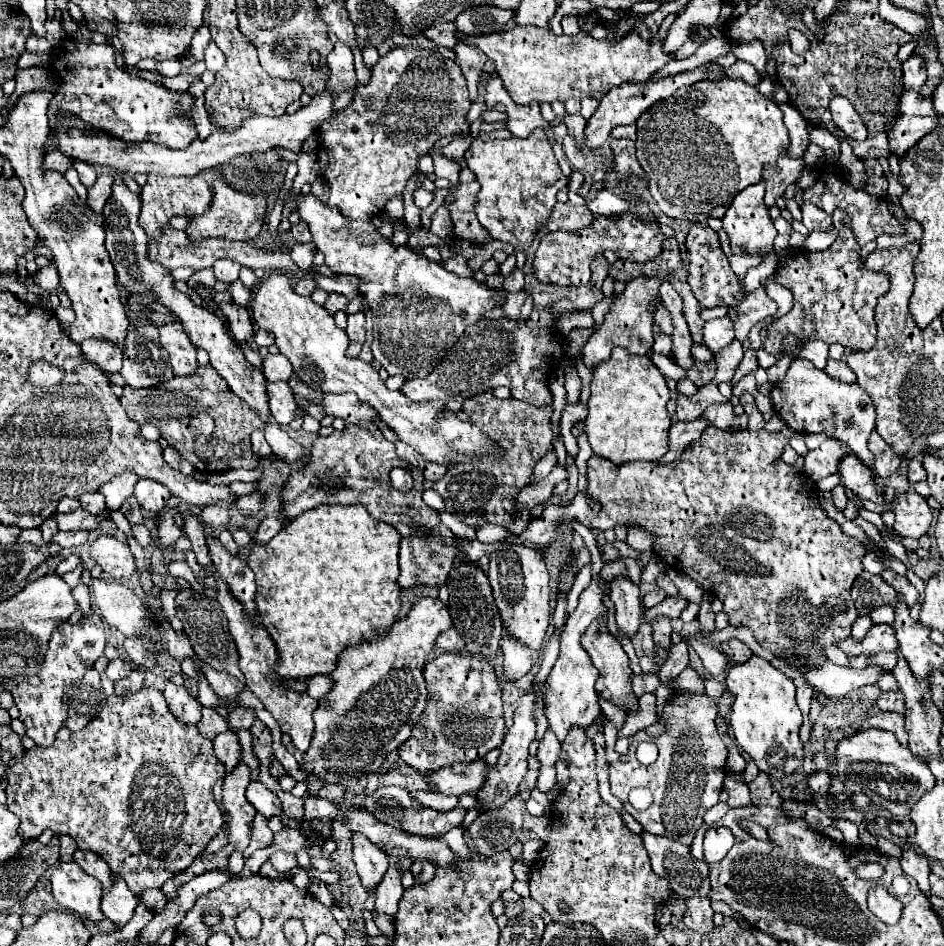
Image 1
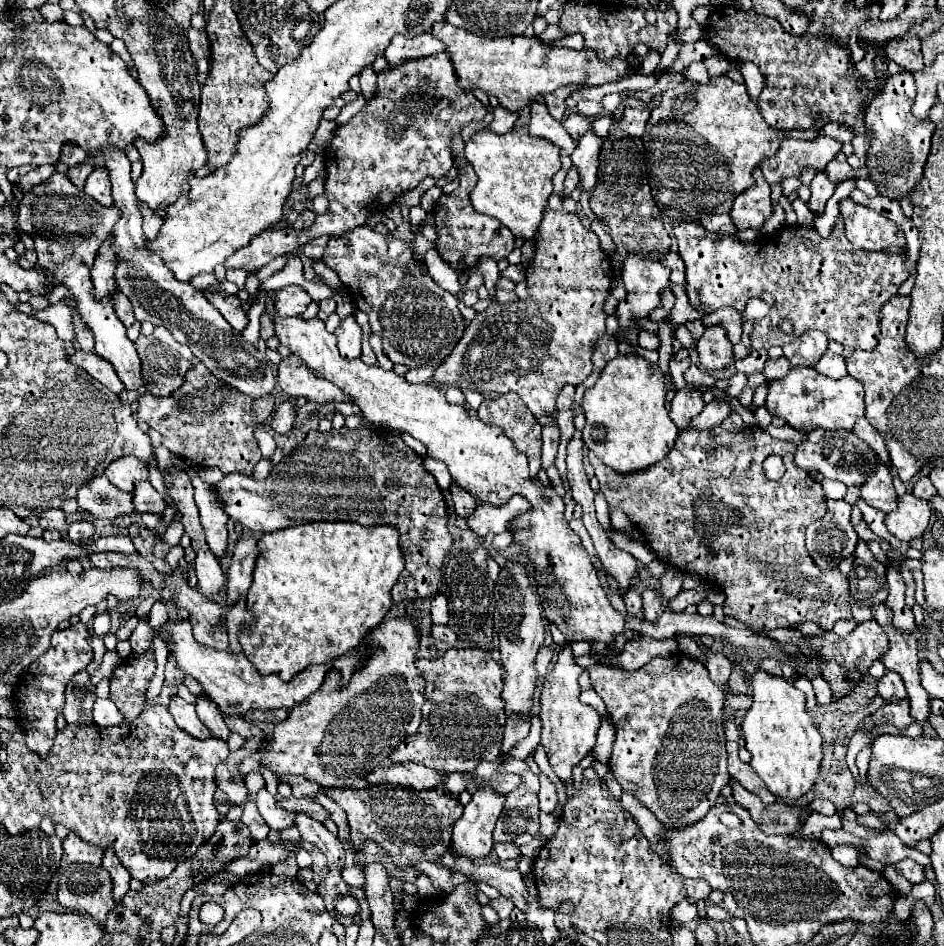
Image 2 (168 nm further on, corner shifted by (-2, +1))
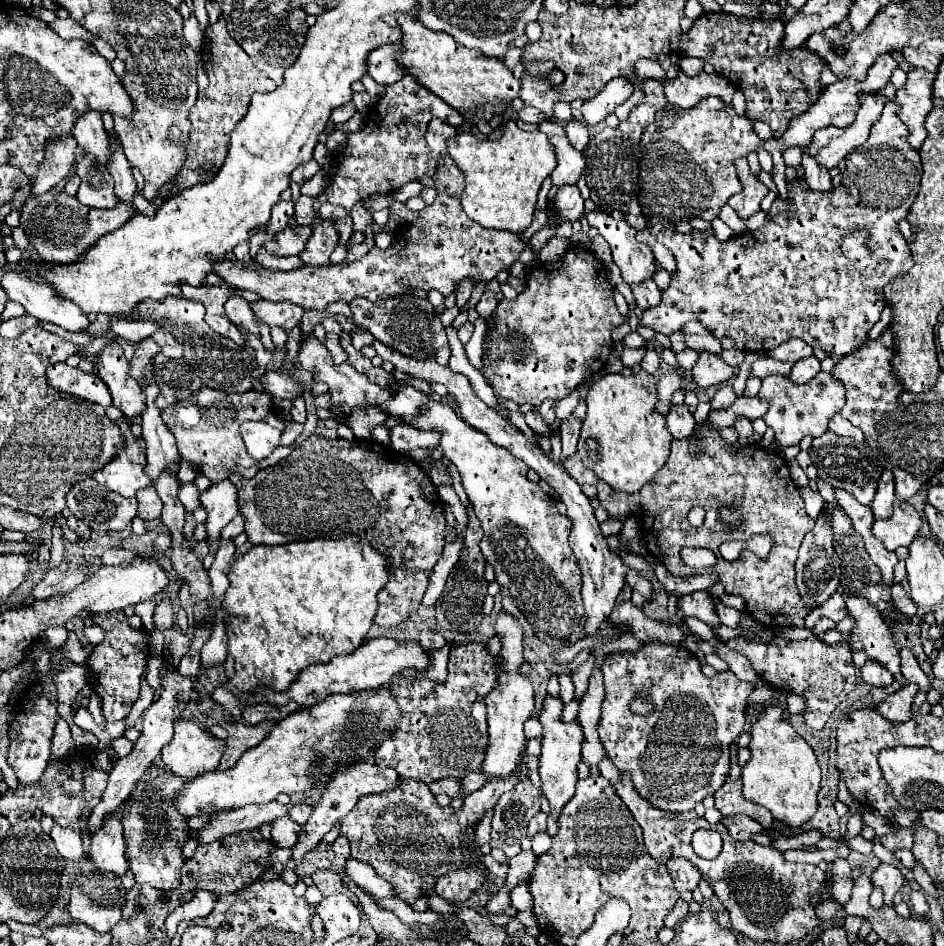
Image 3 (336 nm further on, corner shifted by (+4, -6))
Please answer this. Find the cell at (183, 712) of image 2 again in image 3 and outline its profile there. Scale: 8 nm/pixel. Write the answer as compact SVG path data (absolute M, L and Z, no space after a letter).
M178 718L178 724L174 724L174 738L162 748L160 756L174 774L196 778L202 772L216 770L224 750L224 740L210 736L192 720Z

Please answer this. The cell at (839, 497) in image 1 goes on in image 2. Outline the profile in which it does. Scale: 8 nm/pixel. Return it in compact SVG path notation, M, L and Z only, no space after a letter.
M840 499L840 501L828 501L828 513L820 519L820 521L814 521L808 529L806 529L806 549L808 553L812 555L814 563L820 567L820 569L834 569L838 567L844 559L848 559L858 543L858 535L856 531L852 529L850 525L850 505Z

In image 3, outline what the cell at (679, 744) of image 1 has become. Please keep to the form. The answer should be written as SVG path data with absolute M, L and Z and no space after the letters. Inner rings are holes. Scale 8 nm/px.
M646 644L638 652L608 656L602 666L602 676L606 700L602 702L598 734L614 766L620 772L630 772L638 794L666 812L688 812L694 810L694 806L706 796L714 796L728 776L728 748L742 734L744 710L754 684L738 680L730 670L720 672L714 678L706 678L700 670L700 662L690 650L664 644ZM638 696L650 700L654 706L650 714L634 714L630 710L630 702Z

